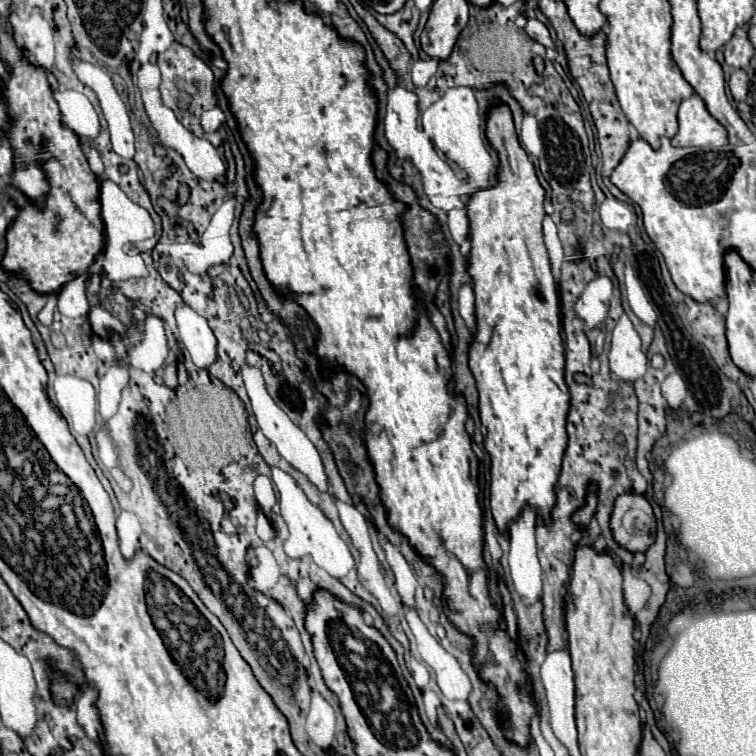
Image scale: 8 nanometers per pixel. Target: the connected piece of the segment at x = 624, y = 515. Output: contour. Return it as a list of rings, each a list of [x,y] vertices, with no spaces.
[[[632,492],[618,496],[610,516],[610,532],[624,550],[646,552],[656,538],[656,520],[648,500]]]

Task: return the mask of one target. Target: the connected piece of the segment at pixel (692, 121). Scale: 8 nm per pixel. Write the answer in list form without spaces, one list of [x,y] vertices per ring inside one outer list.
[[[698,94],[682,100],[678,108],[678,126],[678,134],[672,138],[676,147],[694,146],[710,152],[728,144],[726,128],[708,112]]]

